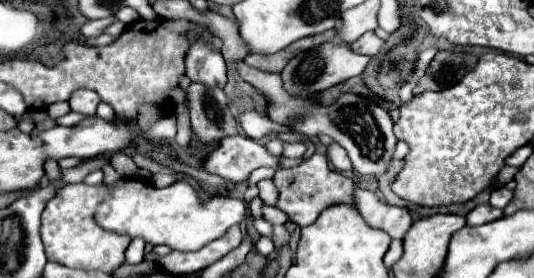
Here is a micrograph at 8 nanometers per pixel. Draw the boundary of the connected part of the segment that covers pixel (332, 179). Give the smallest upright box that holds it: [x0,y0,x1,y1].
[273,154,353,228]

